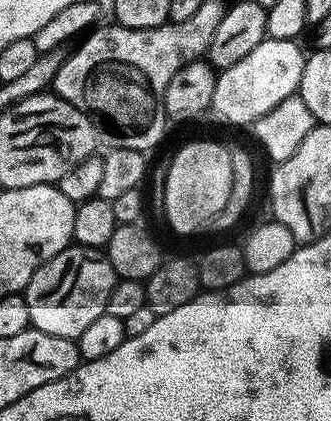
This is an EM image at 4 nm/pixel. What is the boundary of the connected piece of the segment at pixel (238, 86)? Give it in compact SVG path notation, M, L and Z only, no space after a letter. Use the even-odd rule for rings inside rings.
M266 37L239 64L231 64L231 68L217 74L215 96L211 107L225 122L233 126L248 127L258 122L263 115L271 112L275 104L283 104L283 100L294 97L298 93L305 67L306 51L301 51L294 40L275 40Z

